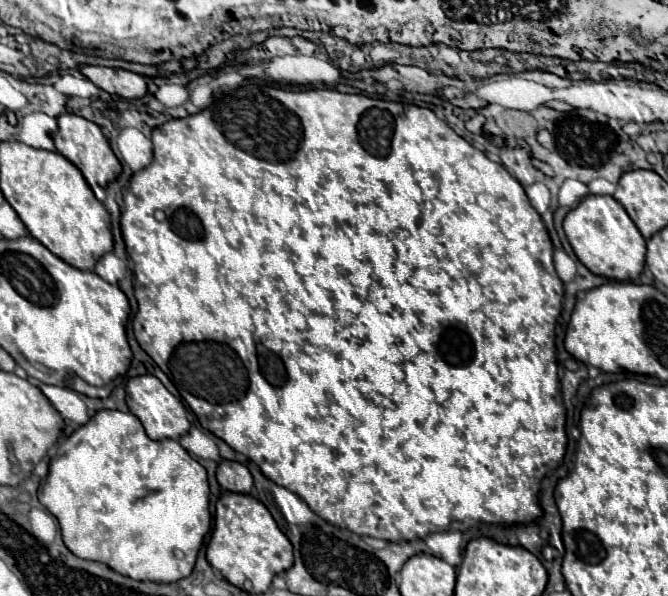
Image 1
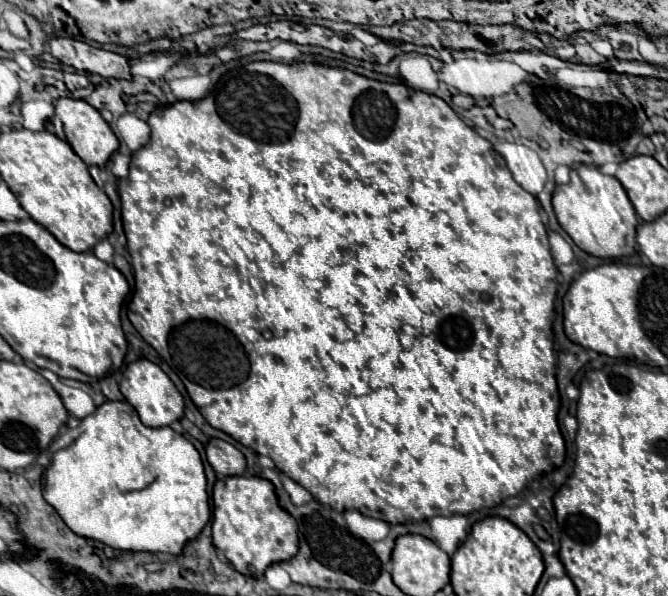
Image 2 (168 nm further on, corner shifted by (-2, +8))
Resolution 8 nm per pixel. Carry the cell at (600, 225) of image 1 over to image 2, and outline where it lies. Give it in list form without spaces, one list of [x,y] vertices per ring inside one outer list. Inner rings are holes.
[[[577,164],[571,170],[569,184],[557,184],[553,190],[553,210],[561,228],[587,254],[597,258],[623,258],[635,250],[639,218],[621,182],[601,174],[597,166]]]

